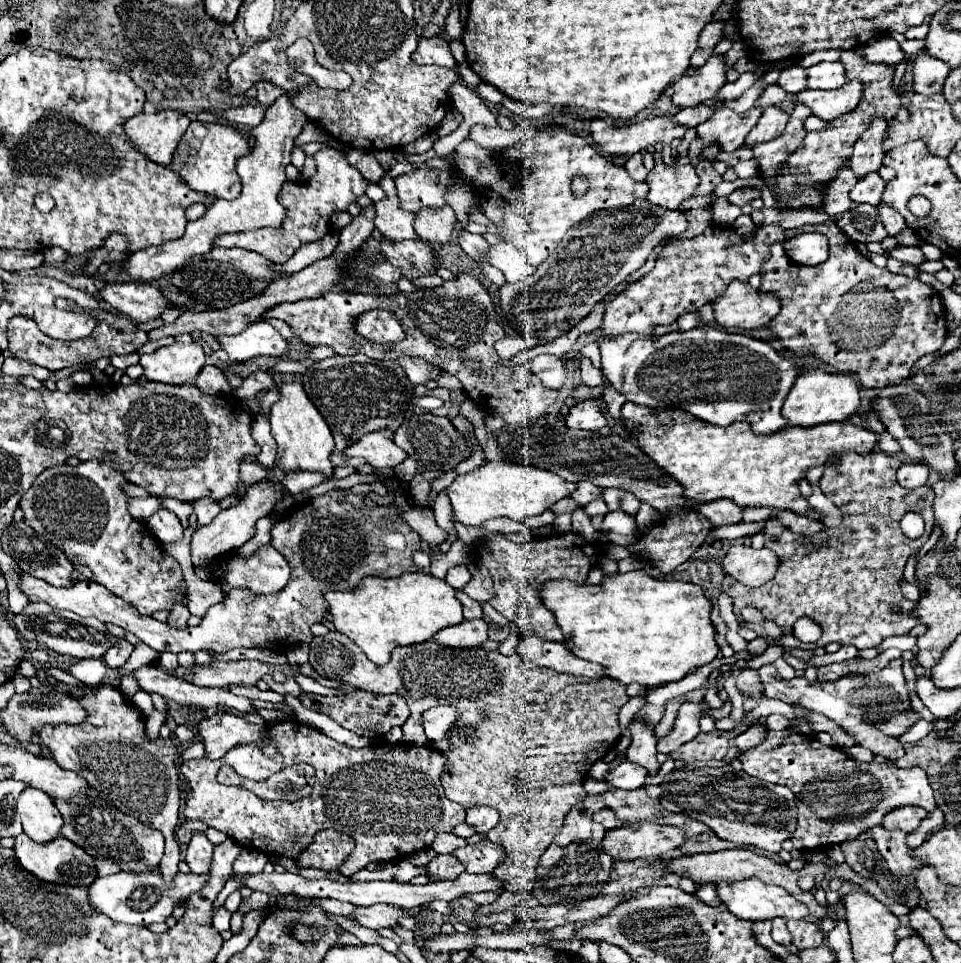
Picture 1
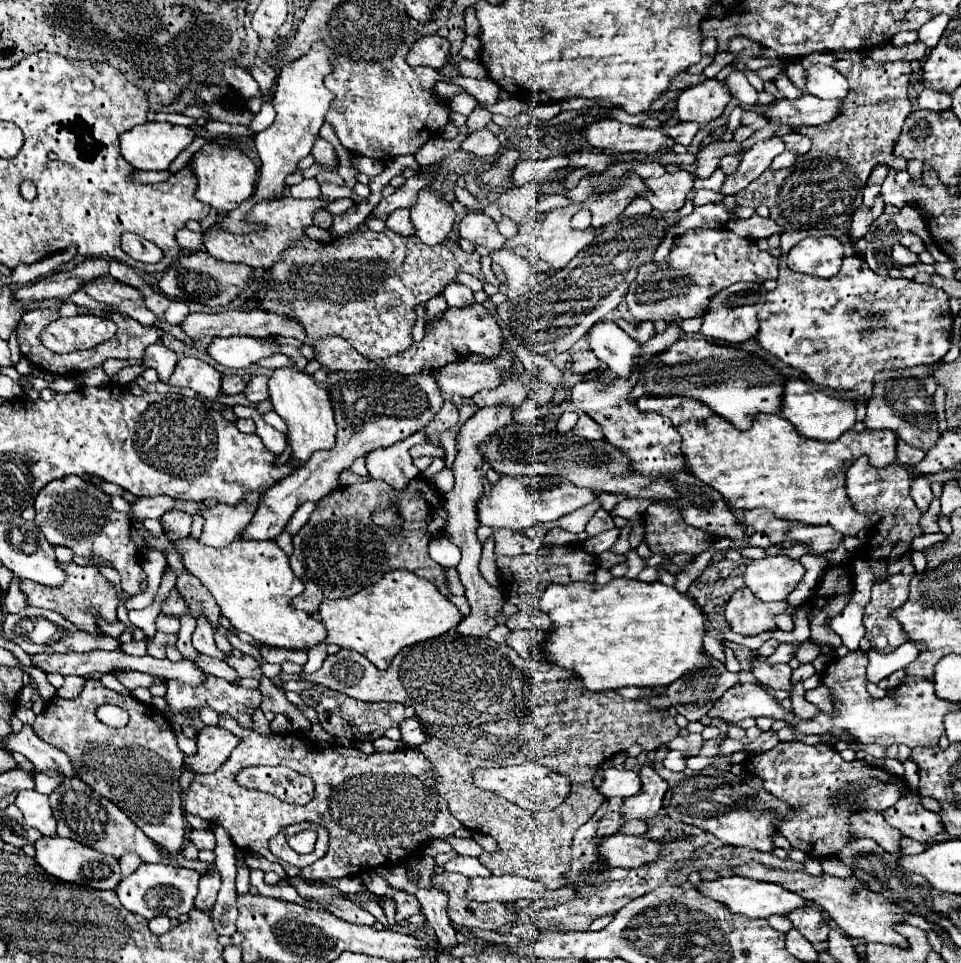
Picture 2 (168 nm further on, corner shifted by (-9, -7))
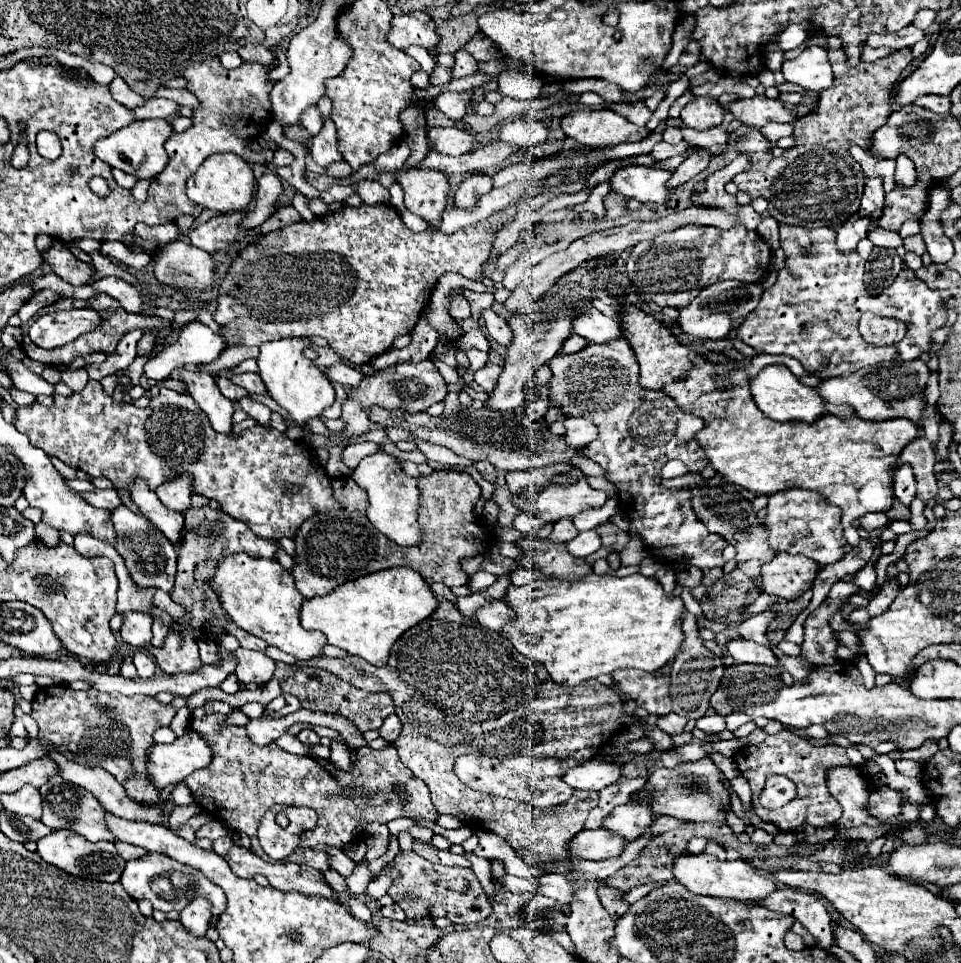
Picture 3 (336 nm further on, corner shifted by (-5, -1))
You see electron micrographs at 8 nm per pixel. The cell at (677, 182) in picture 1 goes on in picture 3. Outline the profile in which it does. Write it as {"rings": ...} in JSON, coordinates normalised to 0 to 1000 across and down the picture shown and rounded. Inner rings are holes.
{"rings":[[[651,172],[635,185],[635,195],[637,199],[647,201],[649,206],[662,206],[666,210],[693,210],[697,201],[697,197],[693,195],[695,185],[695,177]]]}

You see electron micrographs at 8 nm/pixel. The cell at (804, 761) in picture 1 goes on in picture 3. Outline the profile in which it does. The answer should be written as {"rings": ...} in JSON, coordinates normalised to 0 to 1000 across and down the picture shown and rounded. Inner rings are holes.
{"rings":[[[814,758],[805,764],[799,764],[791,773],[770,777],[764,783],[764,791],[768,793],[768,800],[772,802],[772,806],[778,810],[778,814],[783,818],[783,831],[785,831],[787,845],[793,852],[807,856],[812,862],[828,864],[832,856],[864,858],[864,856],[870,856],[870,852],[876,847],[870,829],[866,829],[866,825],[862,822],[862,816],[860,816],[860,802],[862,802],[864,795],[870,795],[870,793],[882,795],[882,787],[880,787],[880,781],[878,781],[876,775],[870,775],[870,773],[847,775],[837,766],[830,766],[824,760]],[[799,804],[814,804],[828,814],[830,827],[820,837],[814,837],[810,841],[799,841],[799,839],[791,837],[789,827],[795,818],[795,812],[797,812]]]}

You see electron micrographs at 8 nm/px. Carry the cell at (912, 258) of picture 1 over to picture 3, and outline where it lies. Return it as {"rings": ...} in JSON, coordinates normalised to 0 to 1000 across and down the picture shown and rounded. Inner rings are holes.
{"rings":[[[912,235],[909,239],[903,241],[903,249],[909,255],[916,255],[916,258],[934,258],[934,255],[939,255],[939,247],[937,247],[934,241],[926,241],[926,239],[920,239],[916,235]]]}

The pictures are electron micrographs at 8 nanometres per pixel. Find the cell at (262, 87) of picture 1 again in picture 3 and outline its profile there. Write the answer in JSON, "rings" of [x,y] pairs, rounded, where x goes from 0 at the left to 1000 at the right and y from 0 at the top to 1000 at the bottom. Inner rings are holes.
{"rings":[[[254,46],[248,50],[248,56],[254,64],[268,64],[275,69],[283,69],[285,58],[281,52],[277,52],[273,46]]]}

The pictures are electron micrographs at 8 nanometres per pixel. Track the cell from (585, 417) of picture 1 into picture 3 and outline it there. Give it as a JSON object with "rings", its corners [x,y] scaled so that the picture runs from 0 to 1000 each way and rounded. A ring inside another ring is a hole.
{"rings":[[[589,434],[587,438],[589,442],[589,461],[593,461],[593,465],[610,465],[616,457],[622,455],[622,447],[620,442],[614,440],[614,436],[610,434]]]}

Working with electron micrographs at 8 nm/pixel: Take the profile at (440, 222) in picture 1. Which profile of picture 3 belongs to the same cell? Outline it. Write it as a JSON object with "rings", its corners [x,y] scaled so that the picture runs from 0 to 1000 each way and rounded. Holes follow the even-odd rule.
{"rings":[[[429,172],[416,177],[412,189],[420,197],[420,214],[429,222],[456,235],[460,218],[464,216],[466,185],[460,179]]]}

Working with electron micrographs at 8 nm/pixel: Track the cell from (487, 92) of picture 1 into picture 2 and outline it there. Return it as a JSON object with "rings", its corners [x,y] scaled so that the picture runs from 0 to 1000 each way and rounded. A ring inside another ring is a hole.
{"rings":[[[475,79],[475,81],[468,81],[468,85],[481,89],[481,91],[483,91],[487,98],[491,98],[499,108],[516,108],[516,106],[518,106],[520,91],[518,91],[510,81],[495,83],[495,81]]]}

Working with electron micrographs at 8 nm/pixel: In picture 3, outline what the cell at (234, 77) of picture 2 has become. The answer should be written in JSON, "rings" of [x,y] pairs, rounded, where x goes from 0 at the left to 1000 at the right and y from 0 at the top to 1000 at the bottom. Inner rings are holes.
{"rings":[[[231,54],[229,56],[229,64],[233,71],[241,73],[241,71],[248,71],[252,66],[252,60],[248,58],[248,54]]]}

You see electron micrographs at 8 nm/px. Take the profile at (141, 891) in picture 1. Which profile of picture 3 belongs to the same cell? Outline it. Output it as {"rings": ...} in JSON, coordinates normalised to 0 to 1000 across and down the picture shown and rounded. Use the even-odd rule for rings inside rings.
{"rings":[[[154,885],[148,891],[135,893],[127,906],[125,918],[139,935],[152,933],[158,937],[162,945],[169,945],[169,947],[177,947],[177,945],[187,947],[200,937],[200,933],[206,933],[206,928],[210,928],[210,933],[214,933],[221,939],[223,951],[229,951],[235,945],[235,928],[227,918],[219,916],[212,908],[206,908],[206,903],[202,903],[200,899],[187,897],[181,891],[164,885]]]}

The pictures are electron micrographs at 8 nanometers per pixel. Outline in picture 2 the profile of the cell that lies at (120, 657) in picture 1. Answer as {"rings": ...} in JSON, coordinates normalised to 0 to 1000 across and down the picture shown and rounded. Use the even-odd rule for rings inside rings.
{"rings":[[[135,667],[135,669],[125,669],[125,675],[135,679],[135,681],[152,681],[152,667]]]}

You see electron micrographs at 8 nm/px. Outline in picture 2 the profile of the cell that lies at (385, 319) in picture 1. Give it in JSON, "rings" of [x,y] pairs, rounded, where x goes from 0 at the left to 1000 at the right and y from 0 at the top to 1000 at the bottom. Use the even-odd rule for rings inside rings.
{"rings":[[[375,233],[366,243],[341,253],[316,247],[302,255],[293,270],[275,282],[273,289],[283,291],[283,295],[271,318],[312,330],[318,347],[327,353],[356,349],[385,374],[404,372],[429,359],[431,320],[456,307],[479,282],[502,291],[499,266],[481,262],[472,249],[443,255],[433,245],[420,247],[404,237],[387,241]]]}

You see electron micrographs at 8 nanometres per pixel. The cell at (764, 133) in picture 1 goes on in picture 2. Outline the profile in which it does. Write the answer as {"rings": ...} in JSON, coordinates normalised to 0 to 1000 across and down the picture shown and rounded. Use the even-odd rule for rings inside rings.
{"rings":[[[801,141],[797,145],[787,147],[780,156],[774,158],[768,181],[755,185],[749,201],[766,201],[774,197],[783,187],[787,187],[795,177],[799,177],[805,162],[816,158],[816,147],[812,141]]]}

